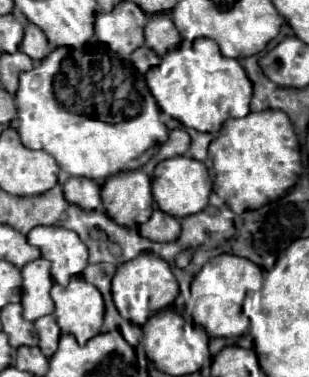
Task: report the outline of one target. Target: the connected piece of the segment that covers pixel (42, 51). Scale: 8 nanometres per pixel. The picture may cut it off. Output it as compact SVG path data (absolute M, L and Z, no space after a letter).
M27 24L25 26L25 38L21 42L21 50L31 56L33 60L43 60L51 50L49 50L49 42L45 38L45 34L41 32L41 28L37 28L35 24Z

